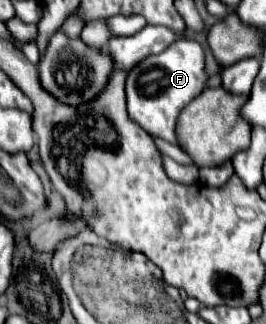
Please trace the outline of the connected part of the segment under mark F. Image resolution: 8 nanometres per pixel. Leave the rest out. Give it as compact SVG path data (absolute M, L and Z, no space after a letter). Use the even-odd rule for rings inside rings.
M179 40L157 56L141 60L127 78L127 112L129 116L151 136L163 138L177 144L177 118L181 110L197 98L207 84L209 76L205 72L205 52L195 40Z

